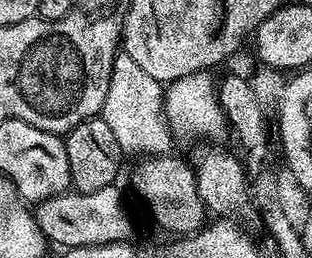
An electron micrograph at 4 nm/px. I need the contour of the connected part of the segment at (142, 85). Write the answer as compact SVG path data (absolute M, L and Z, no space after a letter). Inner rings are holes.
M120 50L115 54L113 72L110 73L108 91L99 116L112 129L122 153L166 155L172 149L171 142L175 138L163 111L164 93L162 83L142 71L128 53Z

